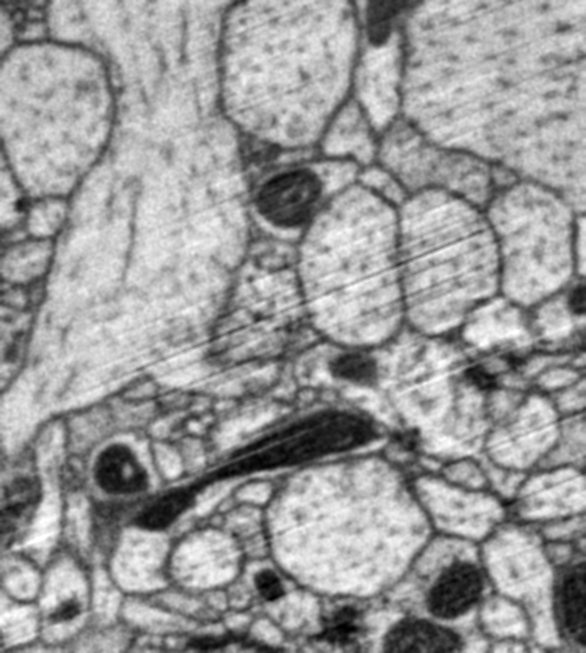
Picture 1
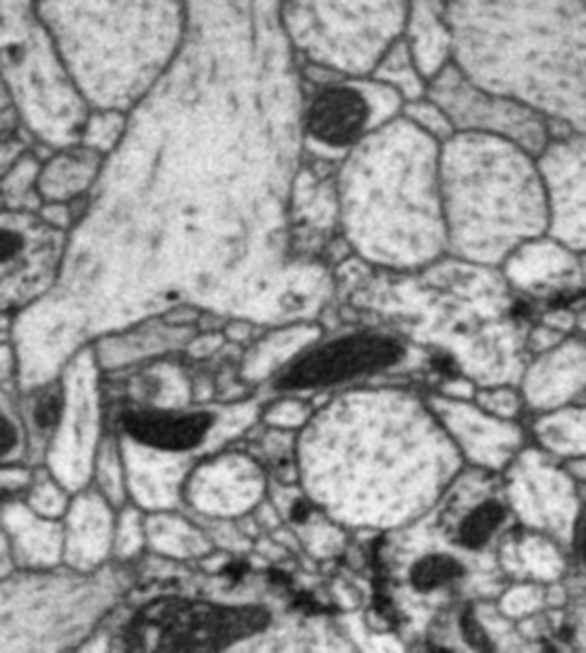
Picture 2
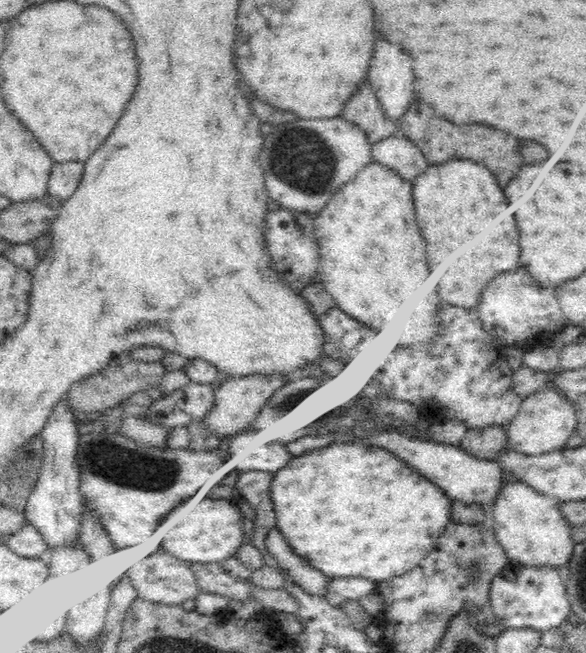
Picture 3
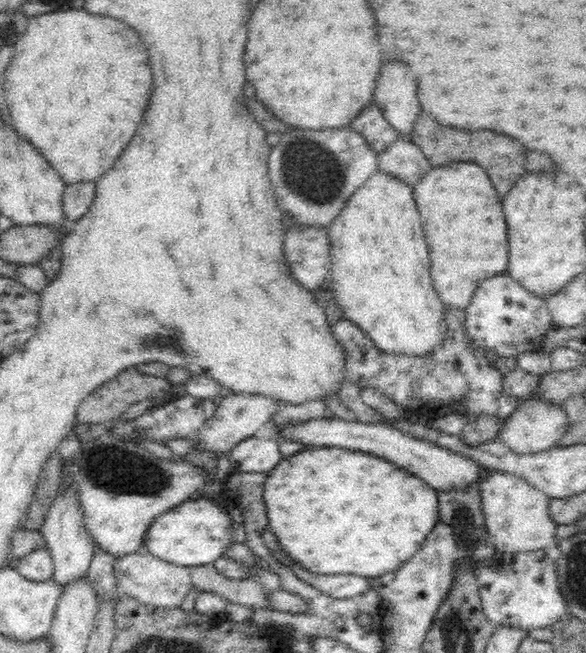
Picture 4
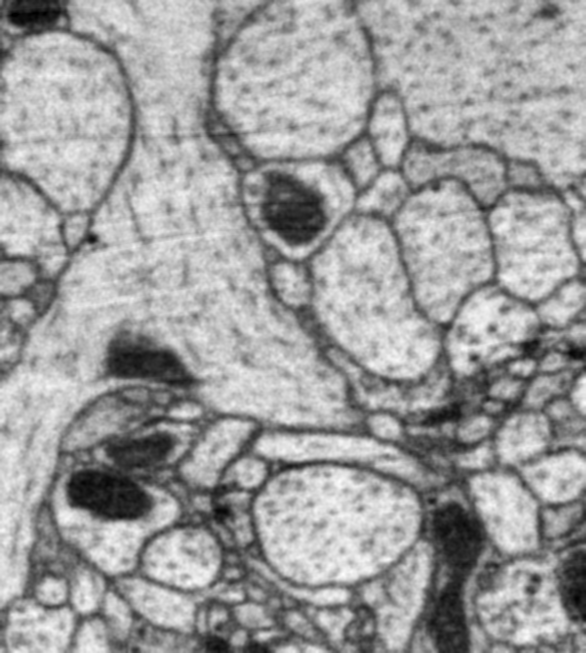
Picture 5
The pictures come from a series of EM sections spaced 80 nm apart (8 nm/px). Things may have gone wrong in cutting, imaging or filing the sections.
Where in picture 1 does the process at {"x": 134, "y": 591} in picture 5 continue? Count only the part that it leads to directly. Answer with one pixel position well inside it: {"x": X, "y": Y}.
{"x": 136, "y": 610}

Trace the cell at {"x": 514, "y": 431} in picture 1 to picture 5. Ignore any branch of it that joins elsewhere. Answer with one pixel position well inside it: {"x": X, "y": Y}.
{"x": 518, "y": 437}

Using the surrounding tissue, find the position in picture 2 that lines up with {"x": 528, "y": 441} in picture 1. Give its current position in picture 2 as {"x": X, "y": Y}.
{"x": 563, "y": 374}

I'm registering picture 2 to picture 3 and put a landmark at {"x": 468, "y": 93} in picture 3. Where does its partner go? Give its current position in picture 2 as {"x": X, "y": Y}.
{"x": 499, "y": 72}

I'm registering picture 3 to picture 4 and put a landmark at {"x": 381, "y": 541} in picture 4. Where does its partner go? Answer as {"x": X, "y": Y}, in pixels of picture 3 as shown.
{"x": 385, "y": 548}

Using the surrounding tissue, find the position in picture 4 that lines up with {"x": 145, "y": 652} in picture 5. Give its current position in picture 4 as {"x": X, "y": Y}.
{"x": 132, "y": 630}

